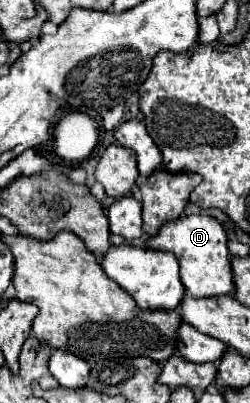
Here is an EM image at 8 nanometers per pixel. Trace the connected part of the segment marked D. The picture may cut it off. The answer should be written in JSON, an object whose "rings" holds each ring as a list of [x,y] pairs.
{"rings":[[[180,216],[172,222],[166,222],[156,236],[150,236],[144,242],[150,250],[172,252],[180,262],[180,280],[186,288],[186,294],[192,298],[232,294],[232,268],[230,252],[226,248],[226,232],[222,224],[212,216]]]}

